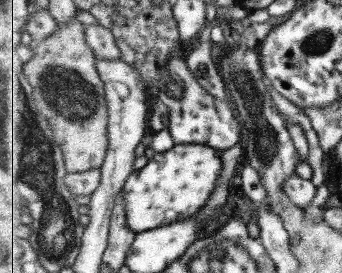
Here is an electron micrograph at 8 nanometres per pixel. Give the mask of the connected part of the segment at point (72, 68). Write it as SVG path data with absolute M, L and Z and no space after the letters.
M74 17L69 24L59 25L56 33L48 39L30 43L25 70L33 89L36 107L46 119L49 119L55 138L61 143L65 155L66 173L82 173L101 168L109 148L109 107L105 83L98 72L98 59L94 49L87 42L83 24Z

